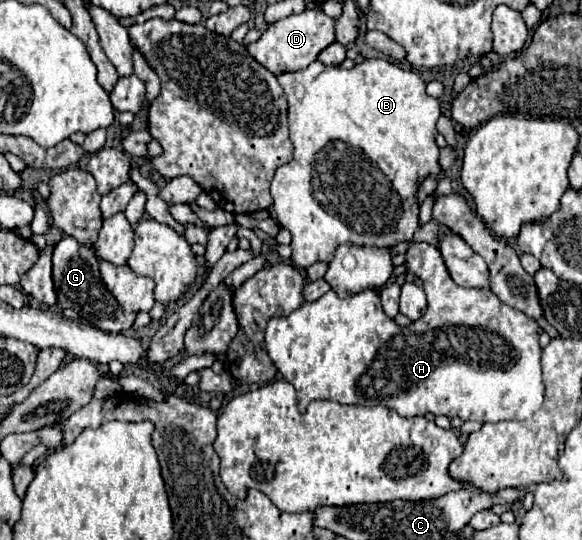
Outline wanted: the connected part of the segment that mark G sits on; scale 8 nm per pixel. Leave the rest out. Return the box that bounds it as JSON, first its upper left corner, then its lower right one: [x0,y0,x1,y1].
[53,236,137,334]

